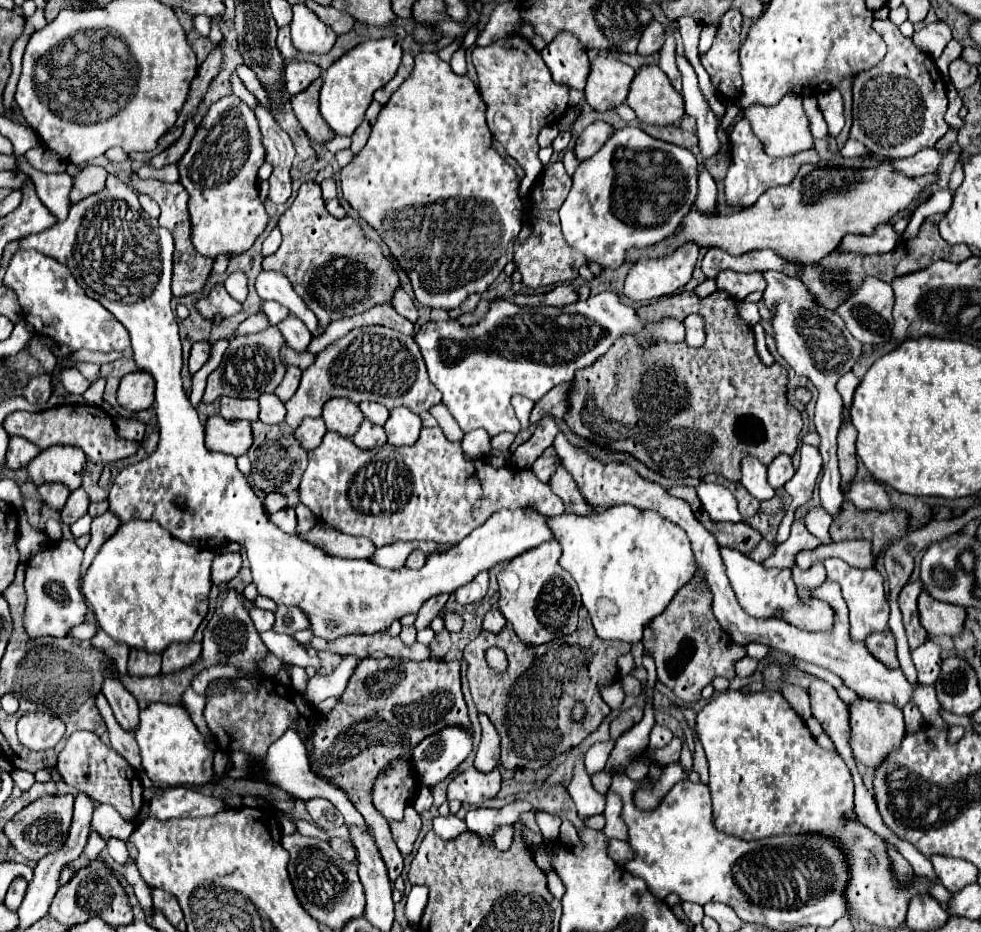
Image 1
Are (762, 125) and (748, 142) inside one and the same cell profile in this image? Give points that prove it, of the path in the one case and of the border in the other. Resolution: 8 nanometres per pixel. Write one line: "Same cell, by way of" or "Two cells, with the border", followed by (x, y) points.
Two cells, with the border (743, 113), (747, 114), (752, 131), (761, 140), (763, 148), (769, 156), (794, 156), (796, 153), (814, 148)

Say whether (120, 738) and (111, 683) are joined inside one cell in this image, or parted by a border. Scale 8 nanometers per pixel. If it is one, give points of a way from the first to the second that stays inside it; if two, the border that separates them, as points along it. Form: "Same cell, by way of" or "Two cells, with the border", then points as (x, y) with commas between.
Two cells, with the border (101, 691), (109, 701), (119, 724), (127, 730), (134, 731)

